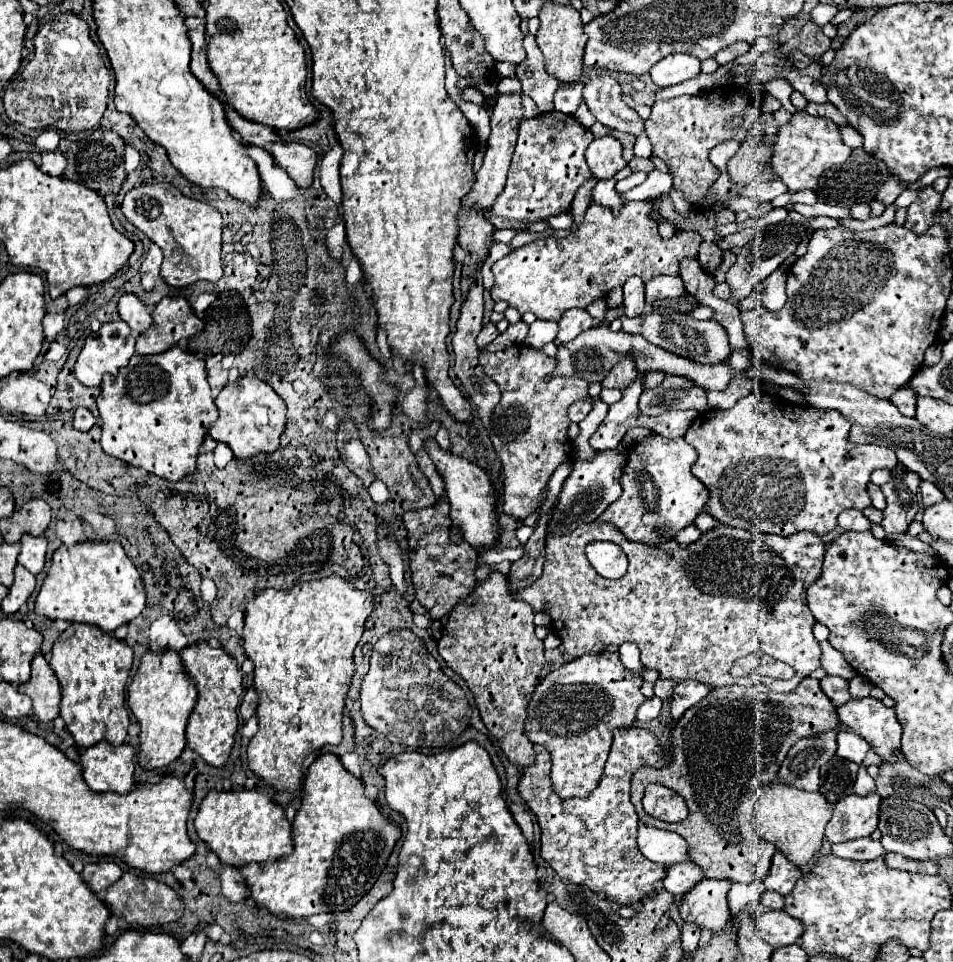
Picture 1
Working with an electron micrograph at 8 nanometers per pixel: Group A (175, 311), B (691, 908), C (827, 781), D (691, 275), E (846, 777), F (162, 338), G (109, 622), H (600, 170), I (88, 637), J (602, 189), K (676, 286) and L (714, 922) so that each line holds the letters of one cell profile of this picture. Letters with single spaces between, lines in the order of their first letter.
A F
B L
C E
D
G
H
I
J
K

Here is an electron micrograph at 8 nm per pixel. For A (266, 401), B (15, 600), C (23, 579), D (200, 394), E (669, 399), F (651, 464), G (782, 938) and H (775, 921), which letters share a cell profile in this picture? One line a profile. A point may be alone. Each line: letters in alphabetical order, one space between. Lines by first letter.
A
B C
D
E
F
G H

